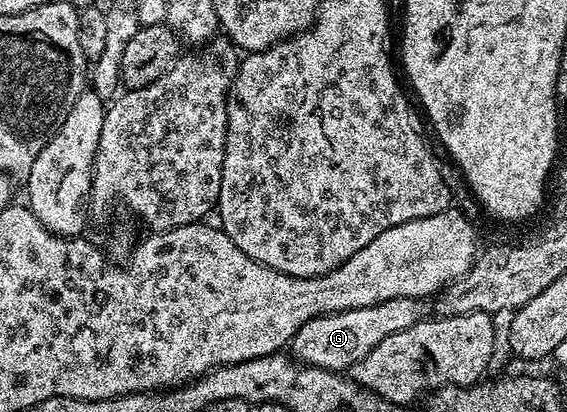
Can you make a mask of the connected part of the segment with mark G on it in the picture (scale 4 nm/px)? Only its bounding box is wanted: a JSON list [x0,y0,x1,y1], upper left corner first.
[288,298,423,372]

